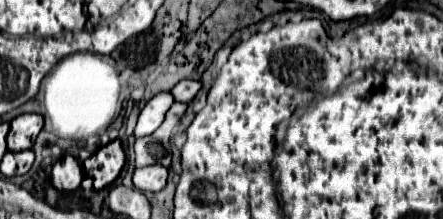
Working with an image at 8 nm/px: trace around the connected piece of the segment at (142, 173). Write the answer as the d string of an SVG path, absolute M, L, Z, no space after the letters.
M146 166L136 168L132 182L140 192L160 192L166 186L168 170L164 166Z

